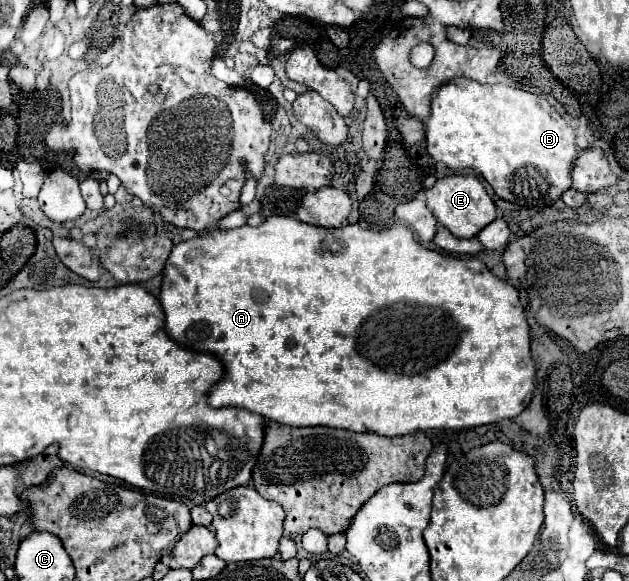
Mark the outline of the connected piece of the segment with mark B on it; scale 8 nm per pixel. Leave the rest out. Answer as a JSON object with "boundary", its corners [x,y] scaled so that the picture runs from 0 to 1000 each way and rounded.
{"boundary":[[[736,133],[736,141],[711,141],[685,169],[685,196],[672,210],[679,234],[679,262],[692,279],[727,289],[762,293],[765,303],[784,320],[787,334],[806,348],[825,355],[863,355],[876,351],[908,320],[905,293],[921,265],[911,220],[892,203],[892,196],[860,165],[812,151],[806,145],[762,145]]]}

